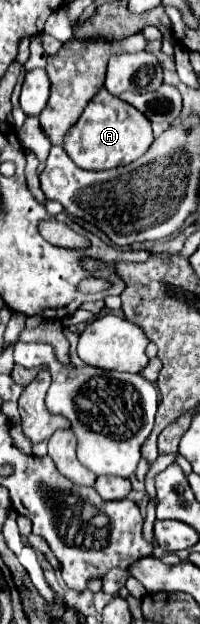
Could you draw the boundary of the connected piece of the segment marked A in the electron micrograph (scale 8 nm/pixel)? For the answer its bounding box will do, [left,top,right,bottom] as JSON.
[65,88,153,170]

